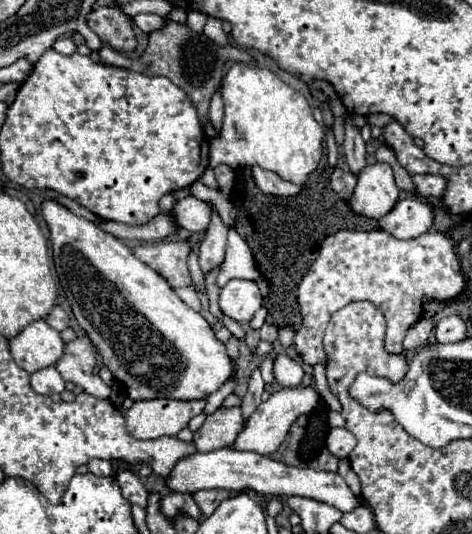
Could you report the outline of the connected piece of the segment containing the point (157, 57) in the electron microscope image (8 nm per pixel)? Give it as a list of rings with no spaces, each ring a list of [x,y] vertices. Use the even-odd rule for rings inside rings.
[[[165,20],[163,30],[157,30],[153,34],[149,34],[149,46],[139,58],[130,59],[125,53],[109,47],[102,47],[99,50],[99,55],[100,61],[107,65],[129,68],[129,70],[135,70],[135,72],[141,72],[141,74],[145,70],[147,76],[167,76],[173,84],[181,86],[189,96],[197,90],[203,96],[203,100],[195,104],[201,126],[207,126],[207,122],[209,122],[209,118],[207,118],[209,100],[211,100],[215,88],[221,86],[223,64],[227,60],[233,60],[233,58],[243,58],[245,64],[255,62],[255,58],[249,52],[245,52],[243,48],[237,48],[237,46],[223,46],[221,48],[215,42],[211,42],[209,38],[205,38],[205,34],[197,34],[197,32],[189,30],[185,24],[179,24],[179,22],[173,22],[173,20]]]

